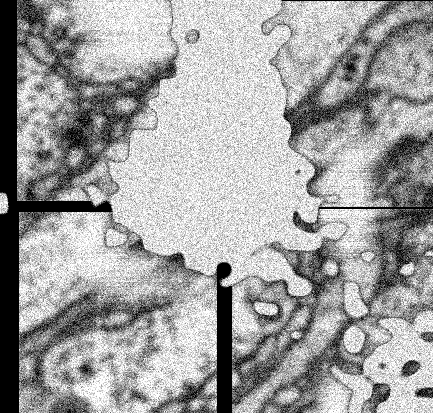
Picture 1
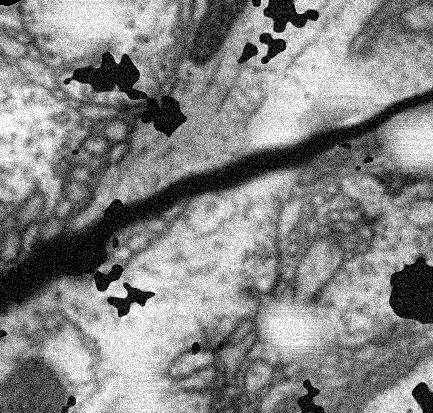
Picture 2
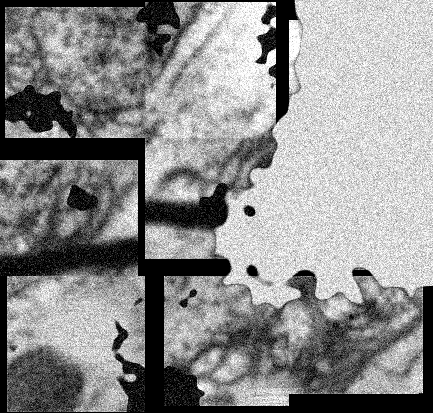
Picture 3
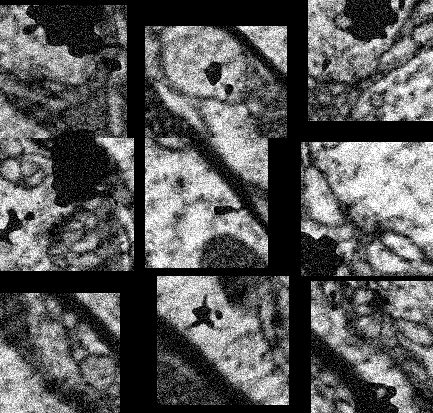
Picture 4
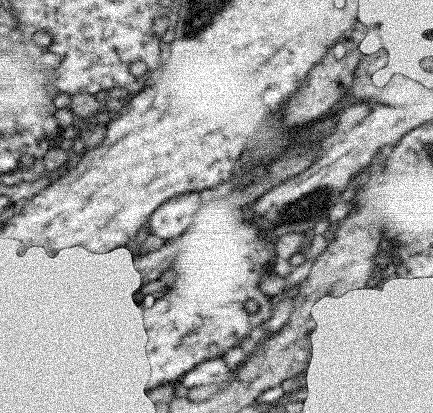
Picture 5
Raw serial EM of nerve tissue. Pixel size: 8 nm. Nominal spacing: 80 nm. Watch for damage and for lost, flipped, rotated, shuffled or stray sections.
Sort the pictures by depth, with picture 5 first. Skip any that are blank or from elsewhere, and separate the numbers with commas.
5, 1, 2, 4, 3

